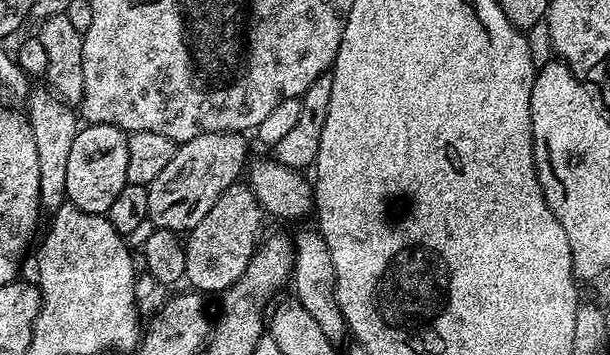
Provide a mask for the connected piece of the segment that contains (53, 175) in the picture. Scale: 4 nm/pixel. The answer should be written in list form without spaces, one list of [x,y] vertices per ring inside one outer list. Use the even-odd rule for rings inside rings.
[[[42,86],[43,88],[35,88],[32,87],[30,91],[28,91],[27,98],[25,101],[25,115],[27,117],[27,124],[33,130],[33,142],[37,142],[37,170],[41,170],[41,190],[39,191],[39,207],[42,209],[44,213],[54,214],[58,208],[65,203],[67,200],[67,191],[65,190],[65,174],[67,172],[68,163],[69,163],[69,146],[73,146],[73,138],[76,134],[79,133],[79,129],[81,127],[80,121],[77,119],[75,121],[75,116],[73,113],[72,105],[67,104],[56,92],[51,91],[50,87]]]

